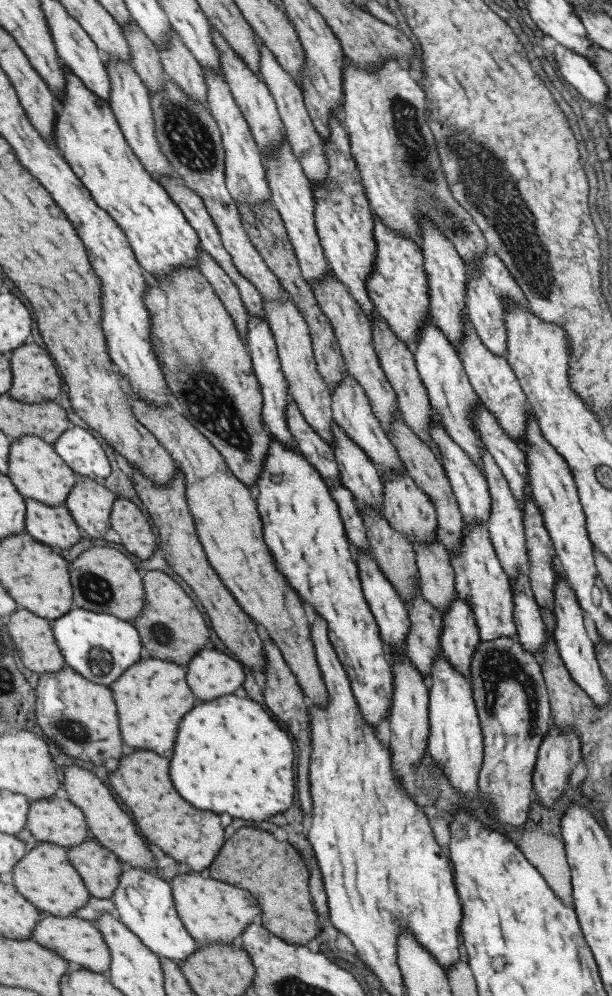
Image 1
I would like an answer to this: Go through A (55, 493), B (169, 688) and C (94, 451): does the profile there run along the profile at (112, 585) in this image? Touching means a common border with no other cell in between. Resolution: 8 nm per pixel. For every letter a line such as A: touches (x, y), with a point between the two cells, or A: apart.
A: apart
B: apart
C: apart

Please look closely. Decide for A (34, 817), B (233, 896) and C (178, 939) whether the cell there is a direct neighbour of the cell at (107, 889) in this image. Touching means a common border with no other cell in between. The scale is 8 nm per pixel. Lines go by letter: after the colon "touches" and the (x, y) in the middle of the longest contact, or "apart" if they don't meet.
A: touches (78, 843)
B: apart
C: touches (117, 882)

